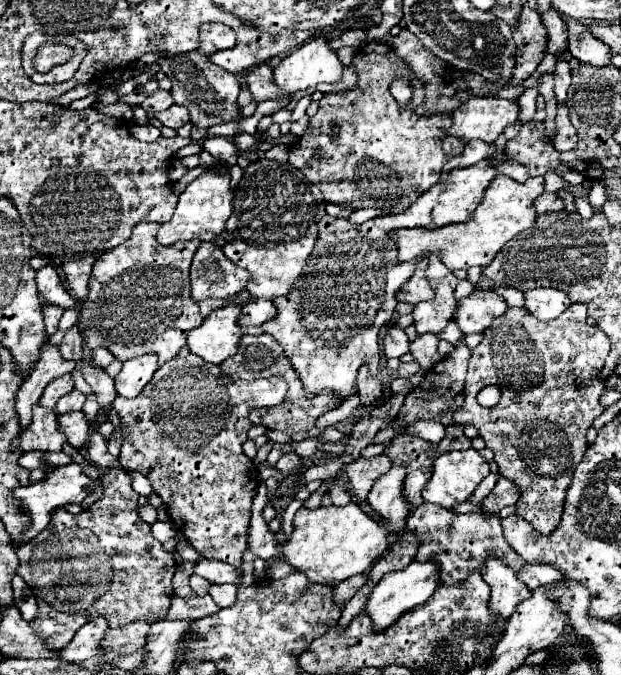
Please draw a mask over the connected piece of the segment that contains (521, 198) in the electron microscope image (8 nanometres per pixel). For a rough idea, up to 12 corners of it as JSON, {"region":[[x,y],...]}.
{"region":[[498,174],[466,222],[396,230],[398,260],[488,266],[536,224],[544,178]]}

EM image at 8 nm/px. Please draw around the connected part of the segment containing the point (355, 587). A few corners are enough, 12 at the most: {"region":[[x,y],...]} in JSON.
{"region":[[352,576],[334,586],[334,604],[346,602],[366,584],[366,576]]}

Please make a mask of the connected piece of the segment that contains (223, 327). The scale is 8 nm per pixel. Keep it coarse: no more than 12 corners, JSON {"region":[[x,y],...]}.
{"region":[[238,298],[212,310],[186,340],[210,364],[234,356],[244,330]]}

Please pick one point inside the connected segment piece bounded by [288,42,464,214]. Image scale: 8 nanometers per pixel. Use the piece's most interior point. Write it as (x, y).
(400, 154)

